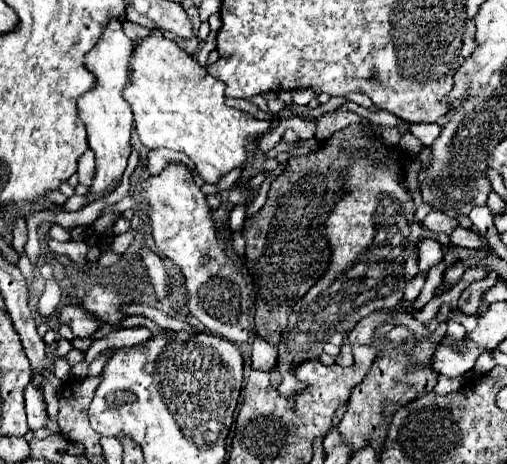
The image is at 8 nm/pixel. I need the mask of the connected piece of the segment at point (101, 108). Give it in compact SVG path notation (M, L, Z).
M114 22L102 34L102 60L84 60L84 66L96 78L94 88L78 98L78 114L86 126L88 144L92 148L92 152L96 154L96 178L94 178L94 184L90 188L92 196L100 194L114 180L122 178L122 174L126 170L128 156L132 152L130 134L132 134L134 116L132 116L130 104L122 98L124 84L128 82L128 62L130 62L128 58L130 58L132 48L134 48L134 44L122 32L120 22Z

